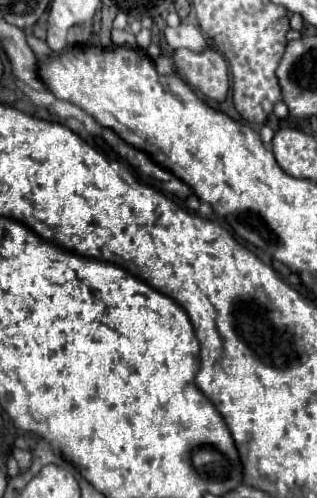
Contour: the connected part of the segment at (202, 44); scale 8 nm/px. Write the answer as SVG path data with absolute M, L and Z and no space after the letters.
M182 22L180 26L176 28L170 28L166 26L164 28L164 40L170 48L188 48L188 50L194 50L194 52L200 52L208 46L206 38L202 36L200 28L190 24L190 22Z

